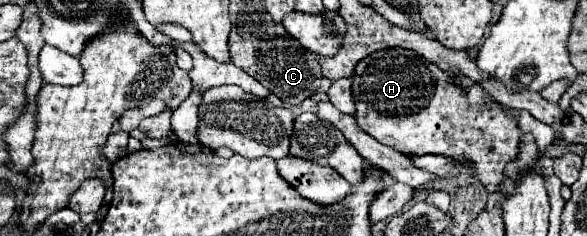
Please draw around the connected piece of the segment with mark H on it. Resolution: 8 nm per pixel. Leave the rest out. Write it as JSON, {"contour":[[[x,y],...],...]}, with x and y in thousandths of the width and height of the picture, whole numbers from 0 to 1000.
{"contour":[[[658,203],[627,229],[617,263],[610,263],[603,297],[600,398],[606,441],[603,500],[613,551],[637,576],[647,610],[695,661],[753,653],[770,678],[801,678],[807,695],[807,746],[835,814],[845,814],[862,695],[872,686],[882,653],[889,568],[882,551],[876,475],[855,466],[848,432],[835,424],[818,364],[804,364],[797,398],[780,381],[760,305],[753,305],[743,271],[729,263],[702,212]]]}

